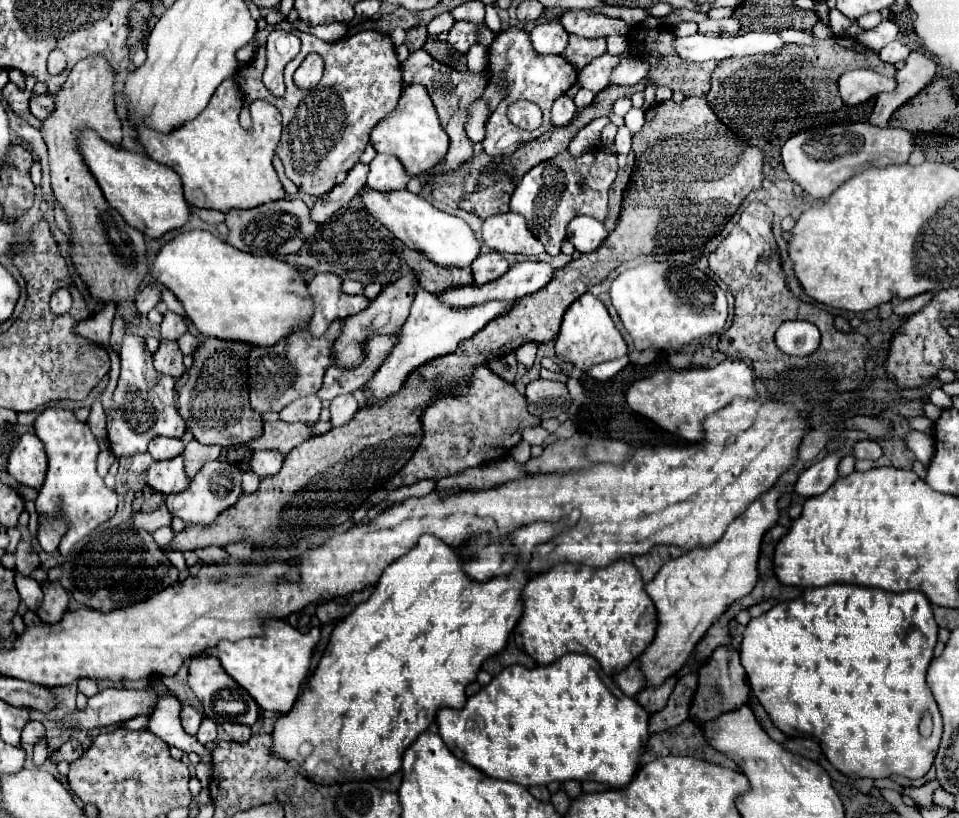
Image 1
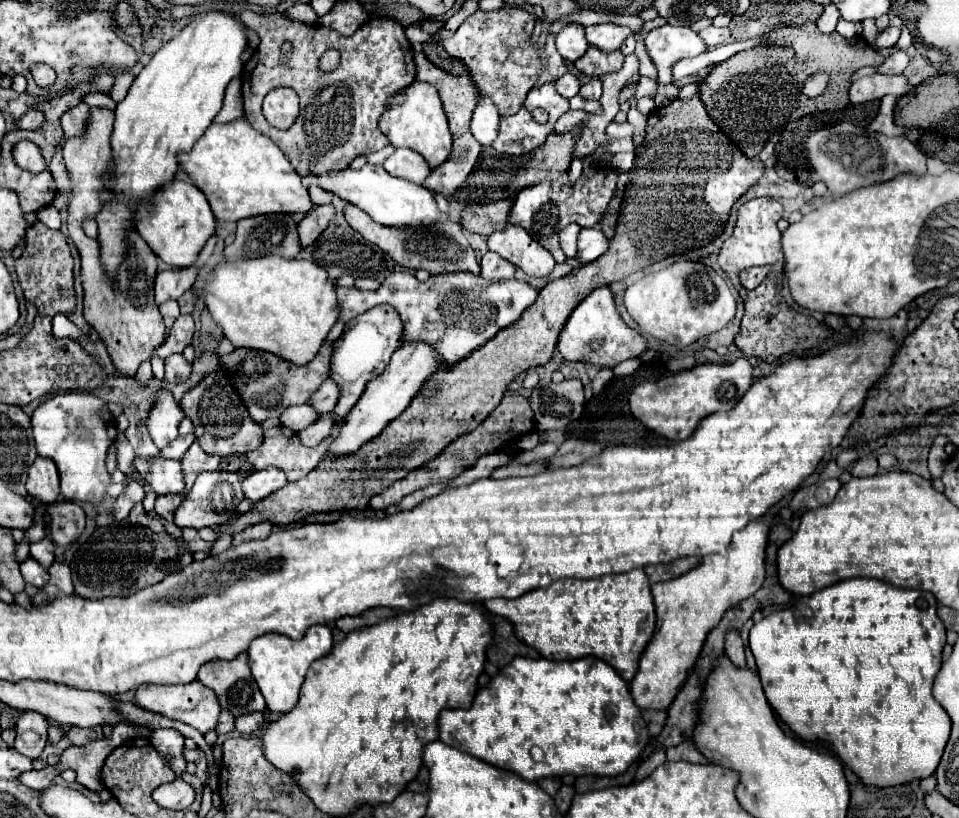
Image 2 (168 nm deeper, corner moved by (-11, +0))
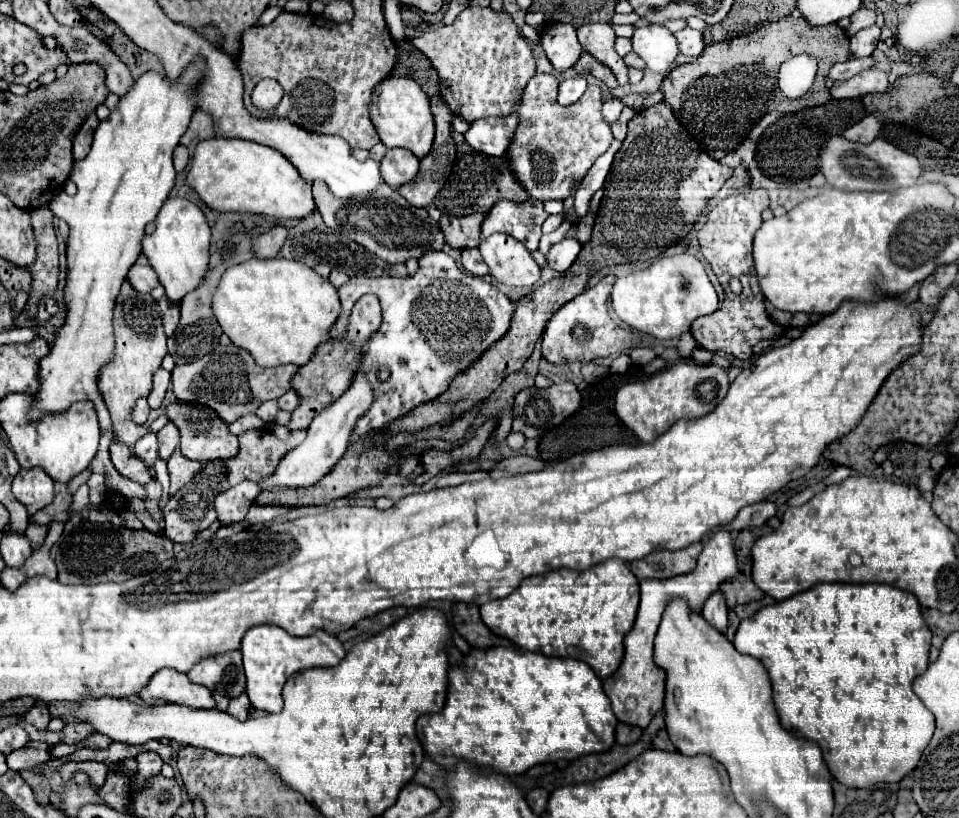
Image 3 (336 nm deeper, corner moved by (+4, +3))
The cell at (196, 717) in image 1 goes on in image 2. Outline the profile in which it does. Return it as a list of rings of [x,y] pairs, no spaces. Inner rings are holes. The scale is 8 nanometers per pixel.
[[[193,680],[189,684],[181,684],[181,686],[177,686],[177,684],[175,686],[171,686],[171,684],[139,686],[135,690],[135,702],[133,704],[139,708],[145,708],[149,712],[157,712],[165,718],[185,722],[185,724],[197,728],[201,734],[213,730],[217,724],[217,718],[219,718],[219,702],[217,702],[215,692],[211,692],[211,688],[199,684],[199,680]]]

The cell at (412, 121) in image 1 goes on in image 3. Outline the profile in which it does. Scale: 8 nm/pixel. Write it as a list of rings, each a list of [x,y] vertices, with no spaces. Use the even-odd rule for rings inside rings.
[[[386,77],[380,85],[376,85],[372,93],[370,117],[380,135],[380,141],[388,149],[404,147],[412,151],[418,159],[422,159],[430,151],[434,141],[434,119],[430,111],[430,99],[410,77]]]

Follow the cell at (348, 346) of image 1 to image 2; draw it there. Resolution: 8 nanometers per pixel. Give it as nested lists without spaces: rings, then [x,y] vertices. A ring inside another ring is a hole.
[[[391,304],[375,306],[347,322],[341,338],[333,344],[331,356],[331,380],[343,388],[339,404],[333,410],[339,418],[345,418],[353,410],[365,390],[365,384],[385,370],[391,354],[395,348],[399,348],[399,344],[403,344],[403,320]]]

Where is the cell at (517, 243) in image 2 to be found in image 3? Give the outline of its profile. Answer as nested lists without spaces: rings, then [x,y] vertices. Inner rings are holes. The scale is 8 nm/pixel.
[[[494,233],[492,237],[480,241],[478,249],[496,283],[508,287],[532,287],[540,279],[538,263],[514,237]]]

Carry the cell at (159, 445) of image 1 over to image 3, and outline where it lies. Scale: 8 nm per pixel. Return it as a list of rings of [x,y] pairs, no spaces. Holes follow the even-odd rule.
[[[168,421],[160,431],[158,431],[158,447],[160,447],[160,459],[168,459],[172,453],[174,453],[174,449],[178,447],[178,443],[180,443],[180,433],[178,433],[178,427],[172,423],[172,421]]]

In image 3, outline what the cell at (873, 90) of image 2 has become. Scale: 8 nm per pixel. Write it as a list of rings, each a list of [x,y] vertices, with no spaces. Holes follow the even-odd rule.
[[[872,67],[864,73],[858,73],[852,79],[836,81],[830,87],[832,99],[852,99],[868,93],[884,93],[888,89],[888,75],[878,67]]]

